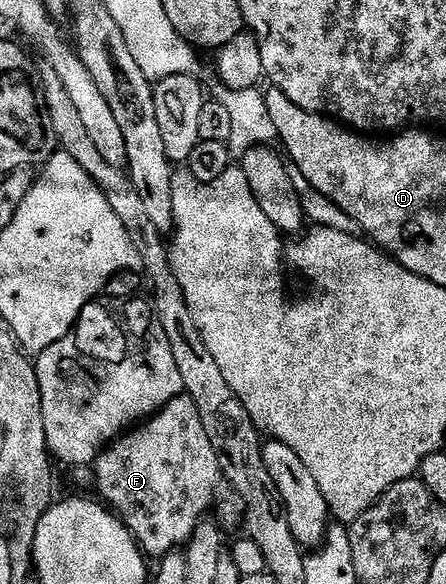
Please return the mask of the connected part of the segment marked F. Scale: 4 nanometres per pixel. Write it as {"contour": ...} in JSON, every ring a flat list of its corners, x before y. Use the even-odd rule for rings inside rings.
{"contour":[[188,395,171,399,144,423,105,446,93,469,100,500,120,517,137,544,154,559,189,544,195,527,216,503,225,485,211,439,203,431,199,407]]}

